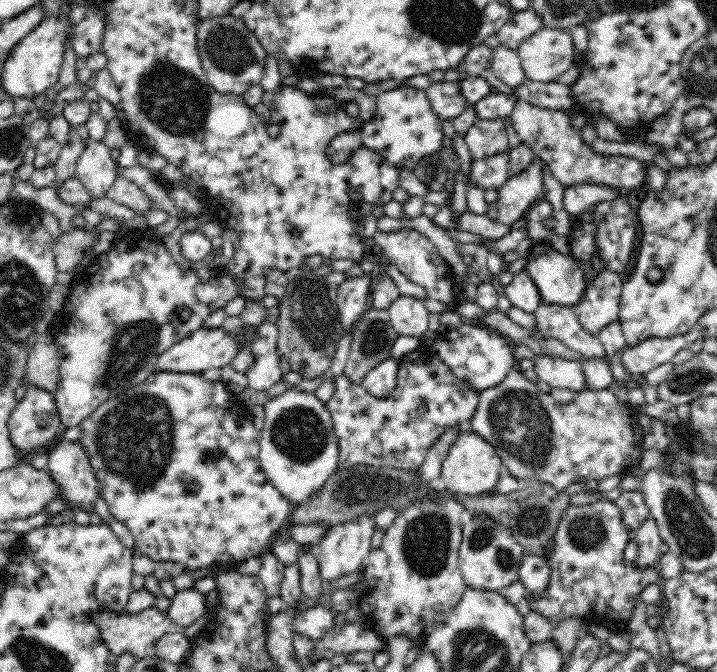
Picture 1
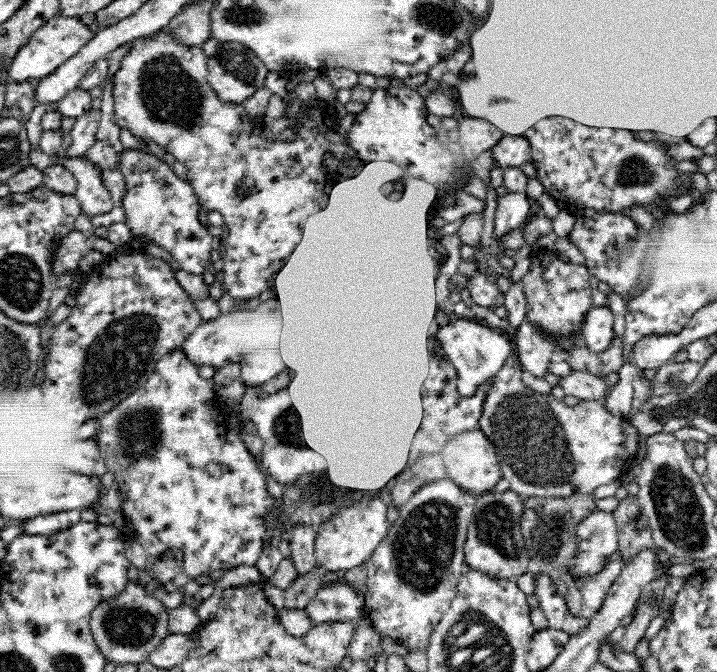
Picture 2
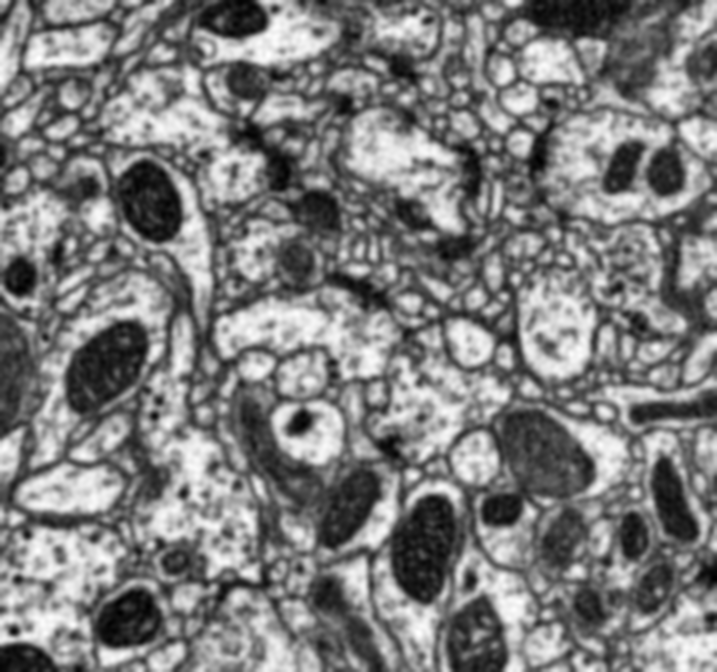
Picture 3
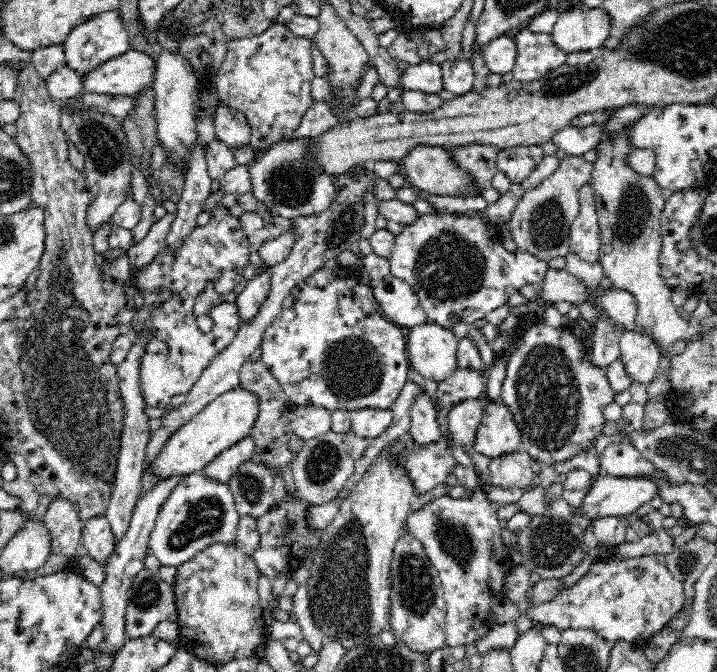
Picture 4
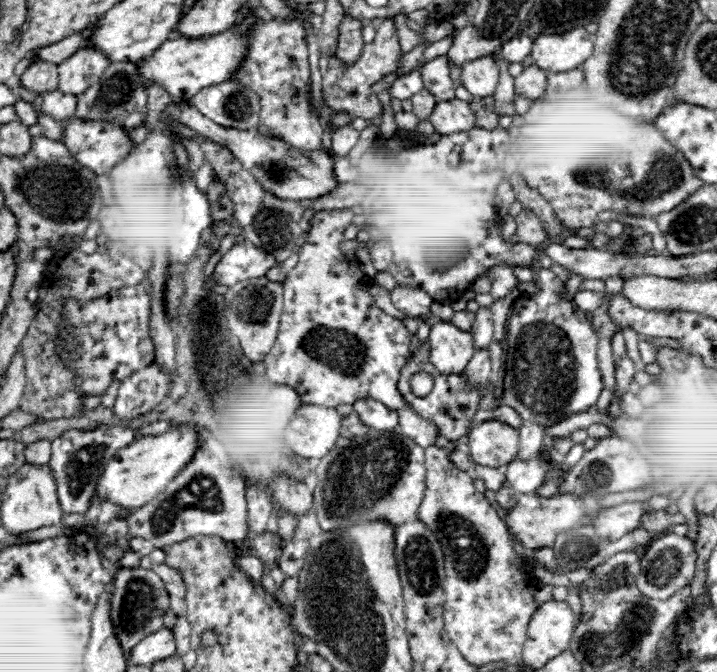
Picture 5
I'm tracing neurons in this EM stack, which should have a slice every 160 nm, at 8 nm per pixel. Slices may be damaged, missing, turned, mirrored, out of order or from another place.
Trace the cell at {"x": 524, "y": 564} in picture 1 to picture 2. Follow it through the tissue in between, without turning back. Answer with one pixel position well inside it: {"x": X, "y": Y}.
{"x": 554, "y": 606}

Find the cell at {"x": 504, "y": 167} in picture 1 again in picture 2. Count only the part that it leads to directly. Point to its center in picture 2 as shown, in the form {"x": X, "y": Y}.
{"x": 514, "y": 151}

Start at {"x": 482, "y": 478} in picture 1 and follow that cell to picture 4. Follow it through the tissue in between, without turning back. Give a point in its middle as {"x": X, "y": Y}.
{"x": 499, "y": 435}

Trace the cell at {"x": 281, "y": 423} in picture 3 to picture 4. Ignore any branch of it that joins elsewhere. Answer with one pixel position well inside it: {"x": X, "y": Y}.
{"x": 308, "y": 423}

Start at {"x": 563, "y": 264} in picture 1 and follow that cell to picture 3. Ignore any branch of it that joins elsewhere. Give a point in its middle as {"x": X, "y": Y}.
{"x": 557, "y": 321}

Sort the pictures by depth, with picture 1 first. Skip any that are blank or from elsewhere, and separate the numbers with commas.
1, 2, 3, 5, 4

